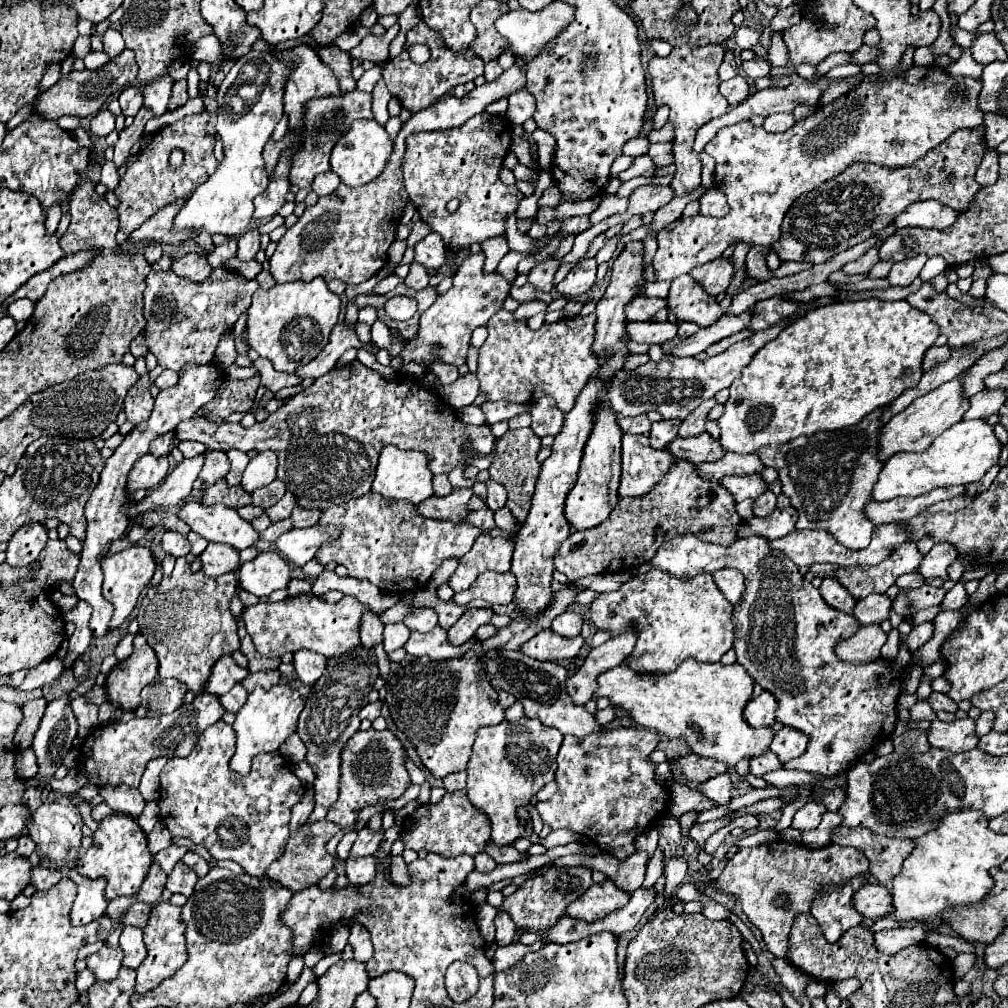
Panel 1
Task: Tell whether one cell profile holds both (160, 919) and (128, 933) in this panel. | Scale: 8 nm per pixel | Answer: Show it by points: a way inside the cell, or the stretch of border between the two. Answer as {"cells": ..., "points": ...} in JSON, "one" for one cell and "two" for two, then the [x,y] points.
{"cells":"two","points":[[136,969],[145,960],[145,957],[147,956],[147,946],[145,945],[143,939],[143,928]]}

